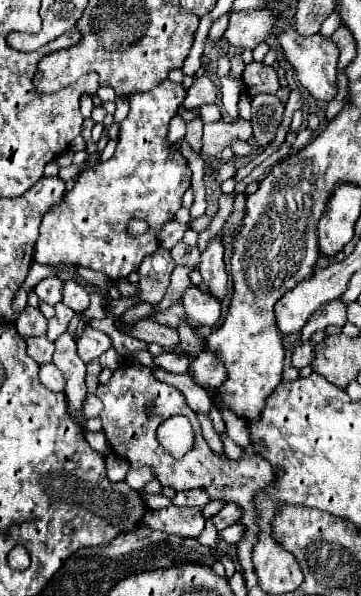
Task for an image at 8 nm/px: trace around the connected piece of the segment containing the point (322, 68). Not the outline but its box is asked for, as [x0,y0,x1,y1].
[276,29,338,101]

